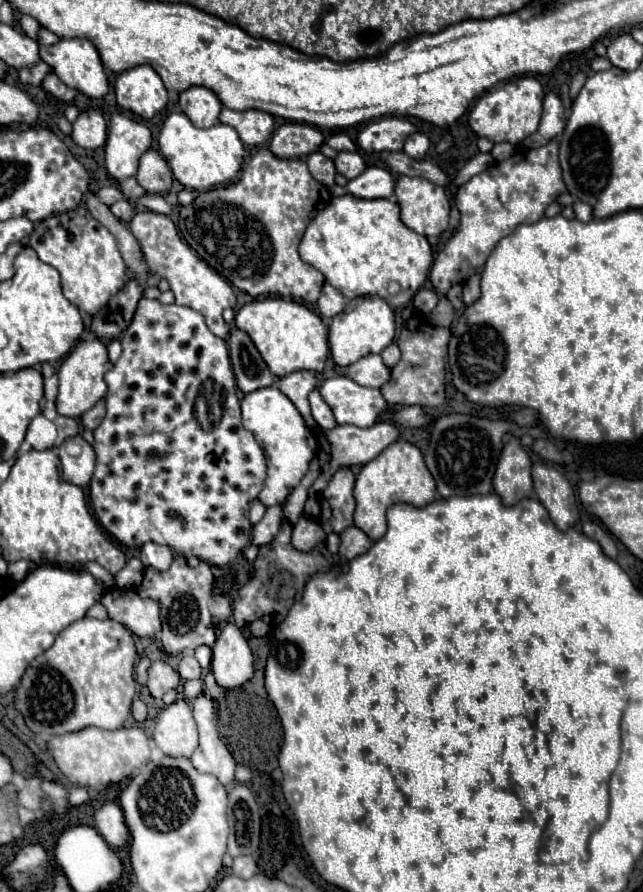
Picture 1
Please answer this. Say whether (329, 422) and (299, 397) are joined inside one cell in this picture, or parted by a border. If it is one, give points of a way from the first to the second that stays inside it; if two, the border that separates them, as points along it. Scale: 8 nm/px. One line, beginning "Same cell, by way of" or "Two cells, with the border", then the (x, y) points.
Two cells, with the border (318, 387), (314, 388), (310, 392), (308, 400), (312, 416), (314, 417), (314, 420), (316, 421), (316, 424), (319, 426), (320, 430)

